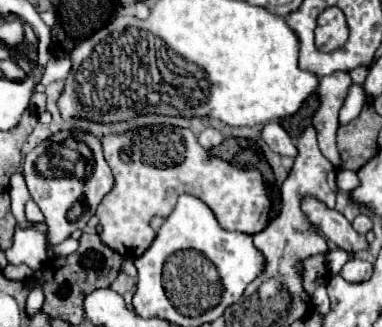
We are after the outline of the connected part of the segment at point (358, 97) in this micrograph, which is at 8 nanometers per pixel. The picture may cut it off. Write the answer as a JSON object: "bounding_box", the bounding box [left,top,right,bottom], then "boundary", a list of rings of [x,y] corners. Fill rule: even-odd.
{"bounding_box":[338,84,364,126],"boundary":[[[352,84],[352,86],[350,86],[350,90],[348,90],[348,96],[346,96],[346,100],[344,100],[342,108],[340,108],[338,124],[340,124],[340,126],[344,126],[344,124],[352,122],[352,120],[360,114],[362,104],[364,104],[364,90],[362,90],[362,86]]]}

